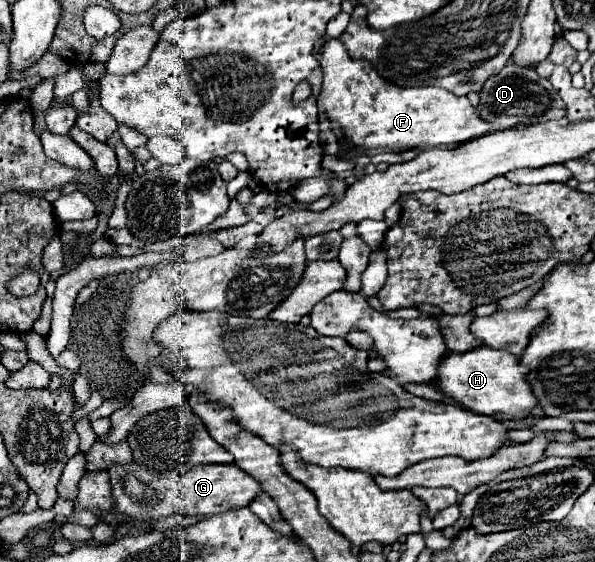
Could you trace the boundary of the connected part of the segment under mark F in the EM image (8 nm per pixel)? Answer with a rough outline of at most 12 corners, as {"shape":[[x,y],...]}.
{"shape":[[324,41],[316,105],[362,151],[492,131],[468,97],[398,87]]}

